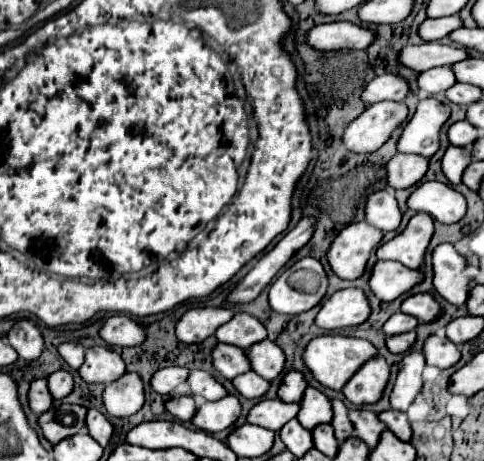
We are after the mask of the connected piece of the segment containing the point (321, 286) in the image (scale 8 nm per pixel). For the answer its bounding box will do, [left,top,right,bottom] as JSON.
[269,257,327,315]

